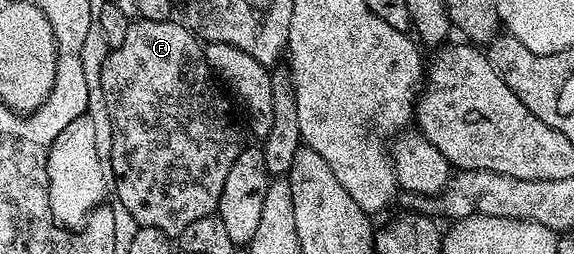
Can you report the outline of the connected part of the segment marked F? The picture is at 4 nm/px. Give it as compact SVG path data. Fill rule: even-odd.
M146 18L130 21L127 37L123 39L123 44L119 44L119 48L109 50L105 55L105 63L101 65L101 87L105 97L105 107L109 113L111 140L113 141L111 144L111 168L119 200L123 204L123 208L127 208L127 212L131 212L131 216L138 226L159 228L170 236L181 234L183 228L187 228L187 224L195 224L195 220L199 220L203 216L217 214L217 205L221 203L223 196L223 184L227 184L227 172L231 172L231 164L235 164L235 160L243 149L241 134L237 131L236 124L233 123L232 112L229 111L229 102L217 91L216 84L218 85L218 83L207 64L202 43L188 25L178 22L177 20L156 22Z

